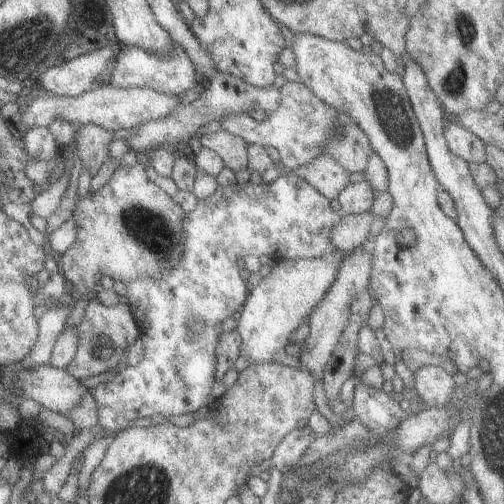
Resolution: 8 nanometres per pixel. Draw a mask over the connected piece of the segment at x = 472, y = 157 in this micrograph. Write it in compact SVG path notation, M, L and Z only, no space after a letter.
M448 120L444 129L447 148L469 164L485 163L485 143L455 121Z

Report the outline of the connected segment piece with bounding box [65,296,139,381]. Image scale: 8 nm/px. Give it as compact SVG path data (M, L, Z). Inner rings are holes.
M94 296L89 297L89 301L85 316L75 327L78 334L77 354L65 367L68 374L80 381L116 367L124 350L139 338L139 331L128 305L119 303L116 306L104 306Z

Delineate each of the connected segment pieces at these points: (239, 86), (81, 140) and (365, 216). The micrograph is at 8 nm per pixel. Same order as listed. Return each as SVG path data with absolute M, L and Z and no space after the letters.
M216 72L206 84L206 90L191 104L180 105L168 116L159 120L146 122L142 127L132 129L133 134L126 139L129 150L134 150L140 159L145 159L146 154L155 147L161 145L174 146L174 144L194 143L199 135L198 130L209 122L220 122L220 118L226 118L226 114L252 114L252 110L258 108L267 114L280 104L280 88L273 84L268 88L260 88L246 84L242 79Z
M87 123L78 126L73 145L81 161L94 177L109 156L109 144L114 139L114 131Z
M370 211L342 216L340 223L331 233L333 249L352 252L369 243L374 219Z

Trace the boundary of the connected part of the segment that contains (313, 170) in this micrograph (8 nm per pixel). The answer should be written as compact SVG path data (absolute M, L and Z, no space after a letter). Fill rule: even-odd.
M323 155L293 172L330 201L337 199L338 194L350 183L350 173L332 158Z

